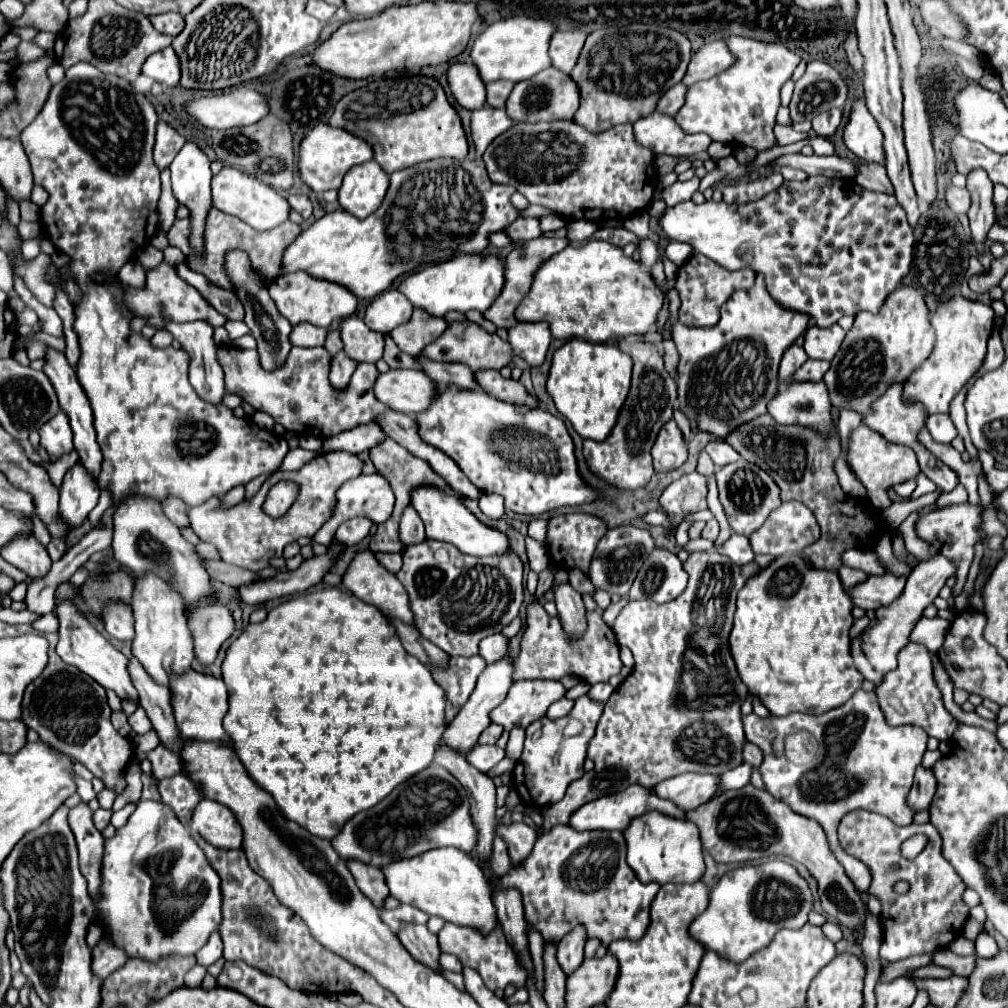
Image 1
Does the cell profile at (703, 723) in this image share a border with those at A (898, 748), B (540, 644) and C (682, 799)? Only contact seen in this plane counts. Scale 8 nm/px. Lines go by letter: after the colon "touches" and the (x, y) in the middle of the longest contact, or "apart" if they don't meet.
A: touches (743, 729)
B: touches (615, 636)
C: touches (688, 772)

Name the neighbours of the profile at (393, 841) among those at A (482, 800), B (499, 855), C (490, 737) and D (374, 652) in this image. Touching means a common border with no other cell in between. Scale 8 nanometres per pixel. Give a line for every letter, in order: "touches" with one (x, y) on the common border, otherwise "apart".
A: touches (467, 799)
B: apart
C: apart
D: touches (383, 798)

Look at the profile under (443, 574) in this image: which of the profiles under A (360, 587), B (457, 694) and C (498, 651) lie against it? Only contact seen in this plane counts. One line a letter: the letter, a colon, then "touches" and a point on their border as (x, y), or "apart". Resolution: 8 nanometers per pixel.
A: touches (407, 595)
B: touches (464, 656)
C: touches (484, 638)

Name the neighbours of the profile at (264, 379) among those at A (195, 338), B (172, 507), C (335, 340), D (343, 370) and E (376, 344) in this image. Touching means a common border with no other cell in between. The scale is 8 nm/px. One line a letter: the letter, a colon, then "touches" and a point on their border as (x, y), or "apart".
A: touches (222, 369)
B: apart
C: touches (327, 350)
D: touches (332, 383)
E: touches (366, 362)

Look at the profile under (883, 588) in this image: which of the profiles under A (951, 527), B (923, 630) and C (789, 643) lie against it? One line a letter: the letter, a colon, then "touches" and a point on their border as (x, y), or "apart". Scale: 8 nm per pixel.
A: apart
B: apart
C: touches (851, 598)

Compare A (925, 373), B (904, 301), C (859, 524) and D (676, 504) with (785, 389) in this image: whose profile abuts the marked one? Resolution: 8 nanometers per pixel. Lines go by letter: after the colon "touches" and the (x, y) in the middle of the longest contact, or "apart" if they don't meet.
A: apart
B: touches (827, 392)
C: touches (793, 424)
D: apart

